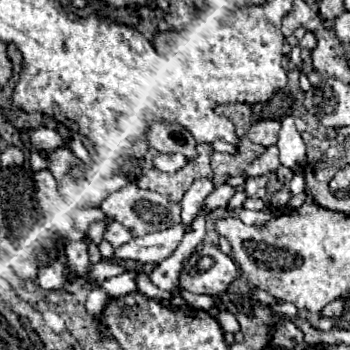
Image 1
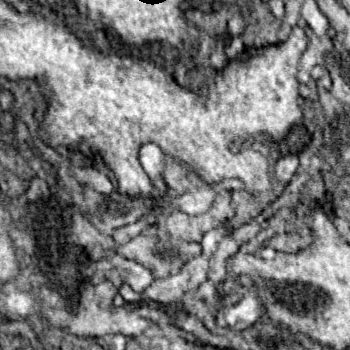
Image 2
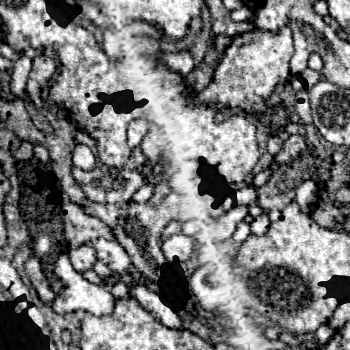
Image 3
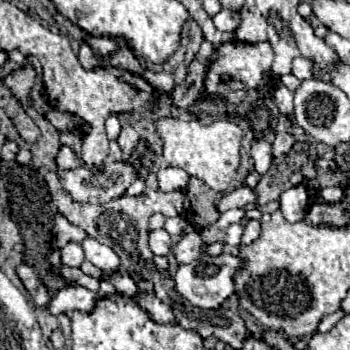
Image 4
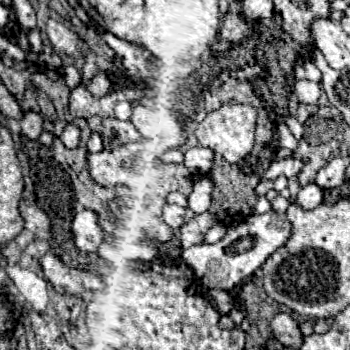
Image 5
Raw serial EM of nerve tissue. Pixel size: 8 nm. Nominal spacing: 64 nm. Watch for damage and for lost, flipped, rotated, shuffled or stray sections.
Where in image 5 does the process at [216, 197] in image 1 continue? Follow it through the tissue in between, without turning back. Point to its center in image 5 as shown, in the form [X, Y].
[290, 167]

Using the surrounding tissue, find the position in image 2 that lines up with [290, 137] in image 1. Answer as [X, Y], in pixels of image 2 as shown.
[308, 175]

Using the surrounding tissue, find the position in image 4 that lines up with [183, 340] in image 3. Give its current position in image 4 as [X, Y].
[173, 337]

